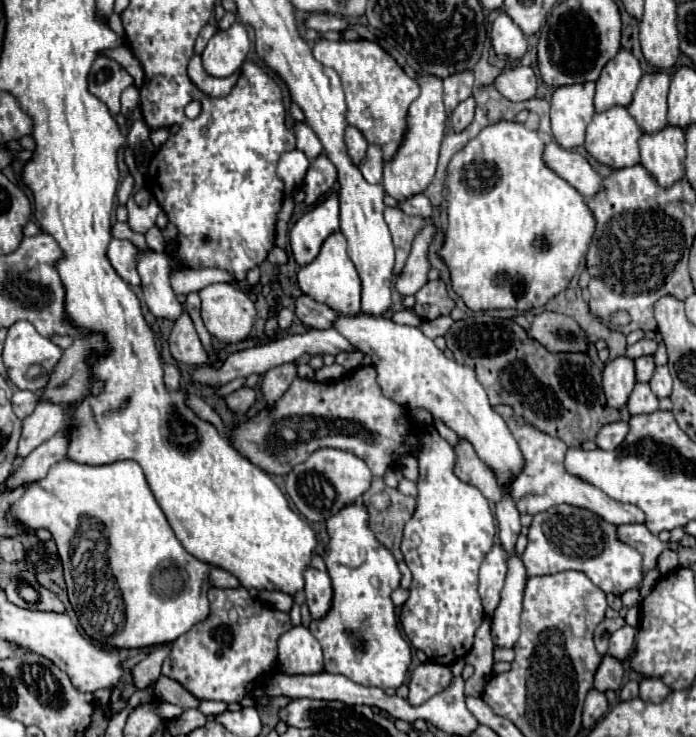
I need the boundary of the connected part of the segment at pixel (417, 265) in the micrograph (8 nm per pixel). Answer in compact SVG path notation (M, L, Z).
M427 223L413 239L413 247L411 247L411 255L401 271L401 275L397 277L397 291L405 297L405 295L415 295L425 283L427 283L427 273L431 269L429 265L429 245L433 241L435 235L435 225Z

